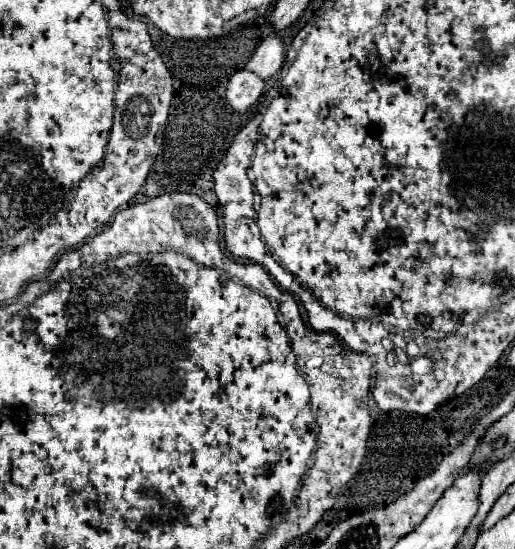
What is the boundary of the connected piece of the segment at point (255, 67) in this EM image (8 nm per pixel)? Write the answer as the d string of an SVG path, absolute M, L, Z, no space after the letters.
M271 34L259 44L251 60L245 64L245 70L263 76L263 80L269 80L273 74L279 72L283 64L283 54L285 54L283 40L277 34Z

